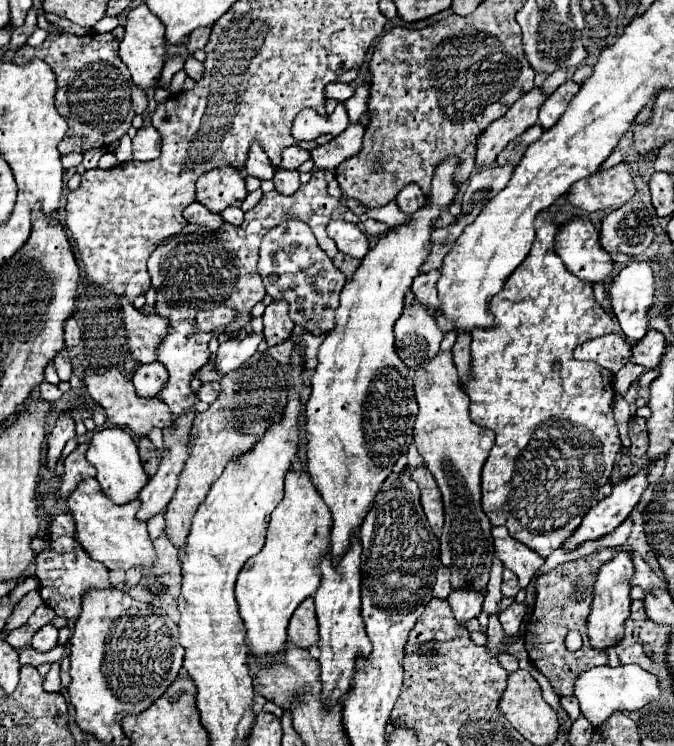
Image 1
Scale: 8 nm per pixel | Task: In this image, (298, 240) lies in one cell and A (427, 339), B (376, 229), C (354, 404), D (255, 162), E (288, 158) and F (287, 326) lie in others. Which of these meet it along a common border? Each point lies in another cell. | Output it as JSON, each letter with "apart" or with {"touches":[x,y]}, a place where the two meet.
{"A":"apart","B":"apart","C":{"touches":[335,309]},"D":"apart","E":"apart","F":{"touches":[287,309]}}

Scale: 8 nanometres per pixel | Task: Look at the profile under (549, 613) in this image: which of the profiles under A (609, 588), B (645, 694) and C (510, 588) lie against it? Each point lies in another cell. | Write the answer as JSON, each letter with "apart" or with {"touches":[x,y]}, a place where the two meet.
{"A":{"touches":[591,606]},"B":{"touches":[585,671]},"C":"apart"}

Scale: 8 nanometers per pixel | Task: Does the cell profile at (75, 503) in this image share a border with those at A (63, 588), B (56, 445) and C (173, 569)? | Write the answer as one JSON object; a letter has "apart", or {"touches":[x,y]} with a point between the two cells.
{"A":{"touches":[81,545]},"B":"apart","C":{"touches":[153,565]}}

